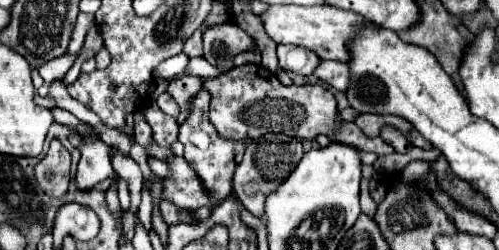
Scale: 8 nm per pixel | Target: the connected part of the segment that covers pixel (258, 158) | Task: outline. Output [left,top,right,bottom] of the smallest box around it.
[232,133,304,217]

